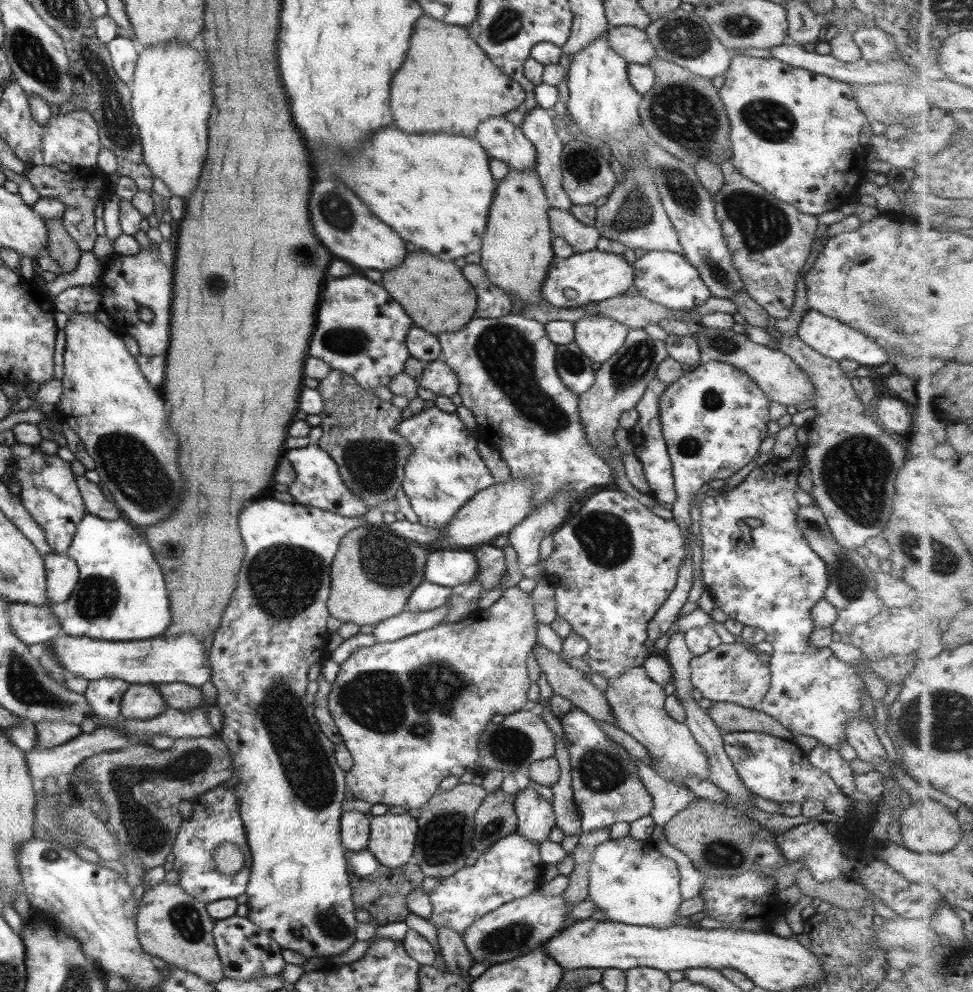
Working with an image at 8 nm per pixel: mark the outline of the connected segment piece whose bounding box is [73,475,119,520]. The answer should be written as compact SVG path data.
M74 475L73 481L75 481L75 485L79 489L79 495L83 499L86 512L103 520L119 519L119 509L115 504L105 499L103 492L95 483L87 481L83 475Z

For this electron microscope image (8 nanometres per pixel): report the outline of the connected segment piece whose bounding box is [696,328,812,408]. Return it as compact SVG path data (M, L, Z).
M705 328L699 331L697 337L700 354L705 360L727 362L747 374L756 386L763 392L769 402L775 402L782 406L796 407L799 403L812 399L812 384L809 376L797 366L791 358L784 355L779 349L769 345L753 343L745 334L733 332L730 329Z

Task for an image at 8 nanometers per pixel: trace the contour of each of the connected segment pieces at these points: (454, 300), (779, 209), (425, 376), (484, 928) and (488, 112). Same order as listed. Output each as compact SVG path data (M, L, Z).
M407 252L401 264L391 270L381 271L379 285L383 287L399 306L414 326L427 330L437 336L443 331L457 331L463 328L474 316L477 306L476 292L465 280L460 268L452 261L439 260L433 254L425 252Z
M723 160L719 163L719 170L723 175L723 186L721 186L716 194L712 196L713 199L713 212L715 219L719 222L719 227L723 231L723 241L727 243L727 249L731 253L731 265L739 273L741 281L743 281L743 287L745 287L745 293L747 293L770 317L775 318L777 321L780 321L784 318L787 318L791 314L791 306L793 306L793 292L795 290L795 280L799 276L799 273L802 272L809 264L812 259L812 256L815 252L815 247L813 242L815 242L815 235L817 232L816 229L819 229L819 224L817 223L817 218L811 216L810 214L803 214L799 212L793 205L787 204L786 202L780 202L775 199L771 194L763 191L763 188L760 188L755 182L743 177L742 174L739 174L735 167L731 164L731 161Z
M441 357L425 363L416 382L419 387L433 392L436 396L451 397L458 391L457 377L447 363L443 363Z
M538 889L528 896L511 900L496 910L475 919L461 934L467 954L471 955L473 963L499 965L520 955L531 953L536 947L549 941L563 926L567 919L590 919L591 913L597 908L592 902L577 902L568 906L561 895L543 896Z
M423 14L415 21L411 35L405 62L391 78L389 88L391 114L395 118L397 130L403 130L405 134L443 132L475 139L475 128L479 126L479 120L485 120L489 116L504 116L525 98L521 85L503 75L491 63L483 50L468 36L464 27L437 22Z

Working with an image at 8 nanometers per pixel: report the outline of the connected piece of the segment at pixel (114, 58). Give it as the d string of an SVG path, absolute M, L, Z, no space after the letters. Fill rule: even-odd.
M120 34L106 45L106 50L114 73L129 86L133 82L134 66L139 56L136 42Z

